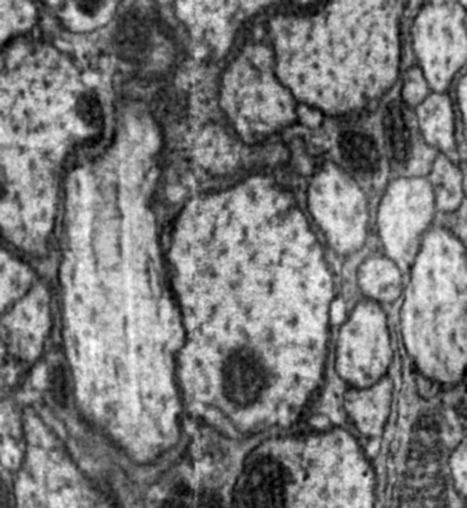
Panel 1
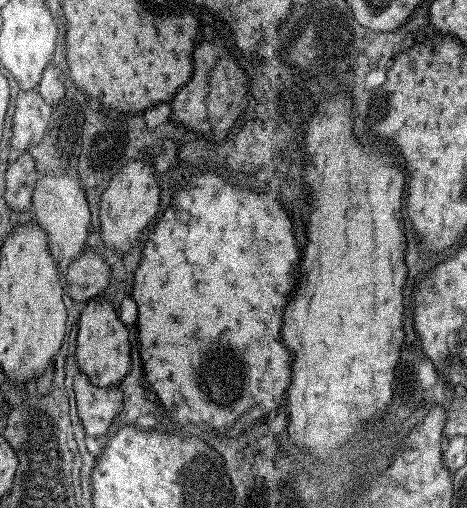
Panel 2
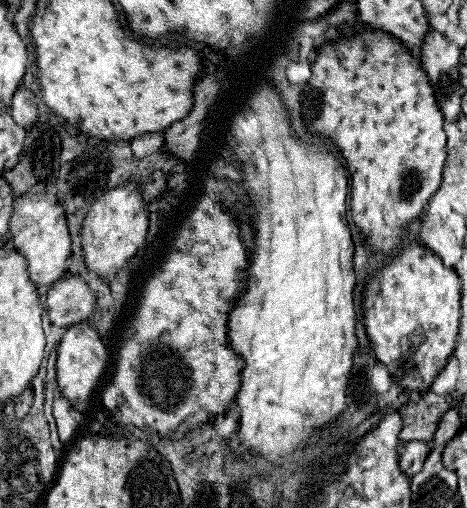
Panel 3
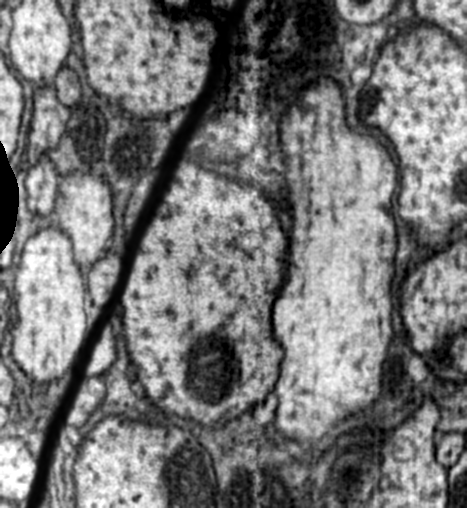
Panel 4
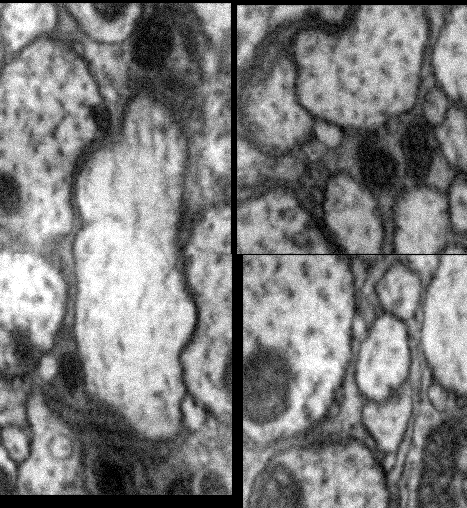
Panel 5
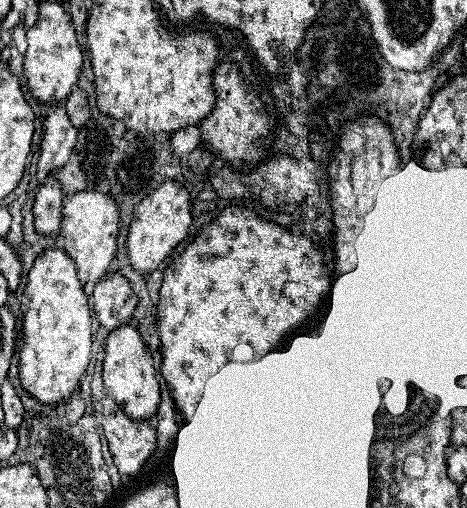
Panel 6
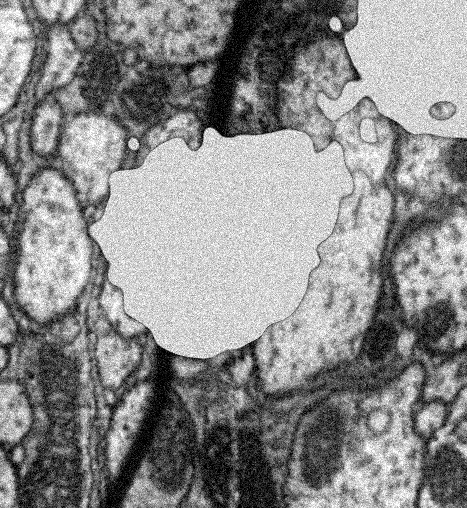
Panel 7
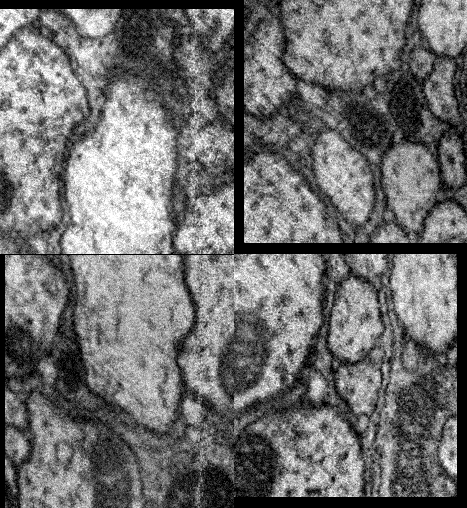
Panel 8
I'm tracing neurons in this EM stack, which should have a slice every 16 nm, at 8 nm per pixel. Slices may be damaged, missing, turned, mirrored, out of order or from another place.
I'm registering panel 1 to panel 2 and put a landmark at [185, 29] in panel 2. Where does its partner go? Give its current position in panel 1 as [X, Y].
[281, 29]

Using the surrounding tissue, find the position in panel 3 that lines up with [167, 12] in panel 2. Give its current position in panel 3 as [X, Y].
[162, 47]

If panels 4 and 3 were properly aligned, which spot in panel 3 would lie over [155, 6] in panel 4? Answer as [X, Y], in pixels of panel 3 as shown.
[122, 30]

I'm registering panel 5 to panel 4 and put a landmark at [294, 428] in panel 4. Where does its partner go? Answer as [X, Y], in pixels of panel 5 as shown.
[163, 432]

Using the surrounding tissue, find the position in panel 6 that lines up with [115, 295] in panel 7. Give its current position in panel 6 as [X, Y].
[117, 369]

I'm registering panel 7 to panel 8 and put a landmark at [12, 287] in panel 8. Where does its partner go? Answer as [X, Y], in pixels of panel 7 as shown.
[447, 260]

